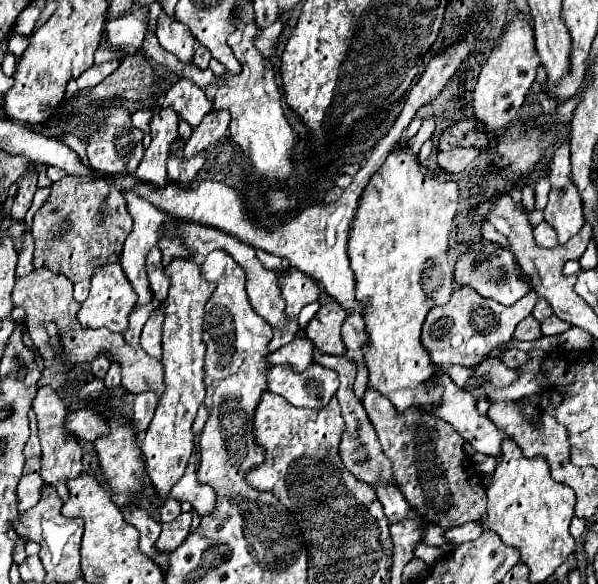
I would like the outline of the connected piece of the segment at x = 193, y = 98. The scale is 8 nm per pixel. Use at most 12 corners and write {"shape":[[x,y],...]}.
{"shape":[[189,79],[156,101],[197,127],[211,101]]}

